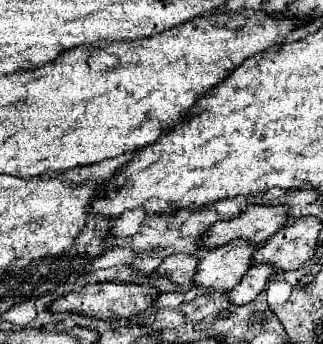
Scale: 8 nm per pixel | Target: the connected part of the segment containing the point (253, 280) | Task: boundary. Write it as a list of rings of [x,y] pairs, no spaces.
[[[264,262],[264,264],[258,264],[258,266],[252,266],[248,270],[248,274],[240,280],[238,286],[232,288],[232,292],[228,292],[228,298],[232,298],[234,304],[248,304],[252,302],[262,290],[266,290],[268,286],[268,278],[276,272],[274,264],[270,262]]]

